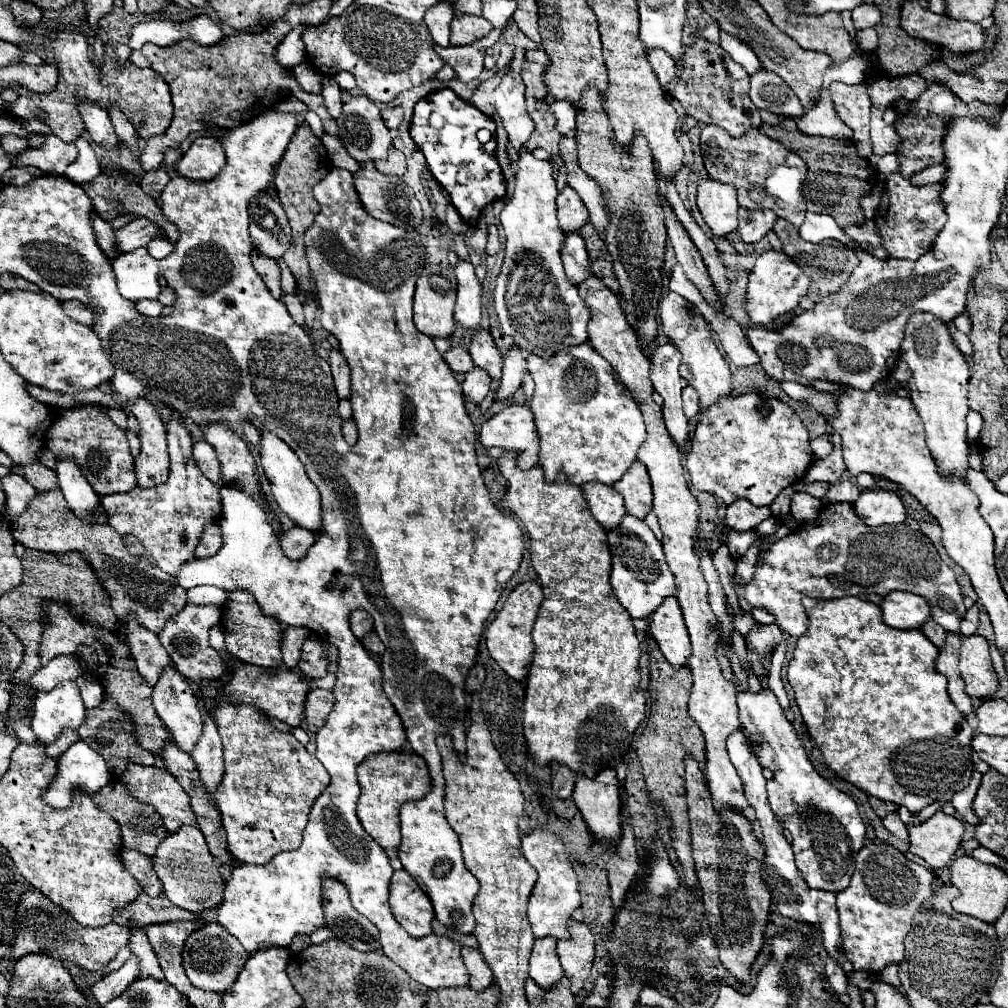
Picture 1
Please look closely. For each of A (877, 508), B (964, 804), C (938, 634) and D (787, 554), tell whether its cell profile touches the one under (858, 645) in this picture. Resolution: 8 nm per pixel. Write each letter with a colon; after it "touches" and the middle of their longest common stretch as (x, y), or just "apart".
A: apart
B: touches (964, 788)
C: touches (928, 638)
D: touches (821, 600)

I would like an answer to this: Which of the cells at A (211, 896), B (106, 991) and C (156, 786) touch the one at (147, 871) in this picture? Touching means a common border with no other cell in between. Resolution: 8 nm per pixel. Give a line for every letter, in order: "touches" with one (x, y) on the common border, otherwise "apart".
A: touches (157, 876)
B: apart
C: apart

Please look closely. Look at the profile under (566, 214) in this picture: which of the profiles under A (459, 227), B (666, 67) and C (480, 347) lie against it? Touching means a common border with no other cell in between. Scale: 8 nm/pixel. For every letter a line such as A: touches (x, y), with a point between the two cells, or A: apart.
A: apart
B: apart
C: apart

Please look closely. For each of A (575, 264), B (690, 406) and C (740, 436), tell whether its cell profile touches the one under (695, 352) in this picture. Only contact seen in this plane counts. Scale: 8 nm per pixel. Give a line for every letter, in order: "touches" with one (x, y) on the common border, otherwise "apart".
A: apart
B: touches (695, 392)
C: touches (717, 401)

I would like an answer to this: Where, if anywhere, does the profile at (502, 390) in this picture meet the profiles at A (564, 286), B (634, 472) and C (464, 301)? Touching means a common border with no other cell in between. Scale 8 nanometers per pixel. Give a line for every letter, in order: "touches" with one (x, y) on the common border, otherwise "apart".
A: touches (521, 351)
B: apart
C: apart

